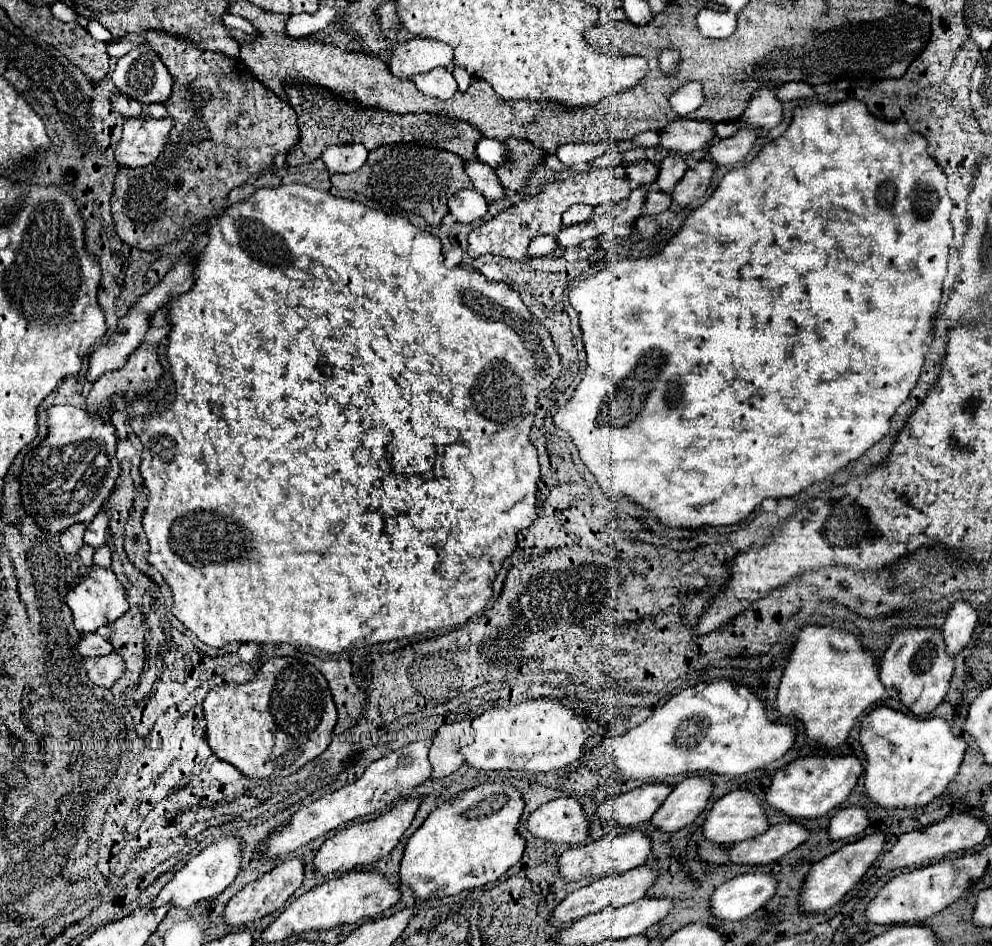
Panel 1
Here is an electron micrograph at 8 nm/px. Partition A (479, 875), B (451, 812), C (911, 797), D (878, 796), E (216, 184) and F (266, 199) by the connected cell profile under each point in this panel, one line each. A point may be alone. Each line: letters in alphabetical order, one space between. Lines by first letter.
A B
C D
E
F

